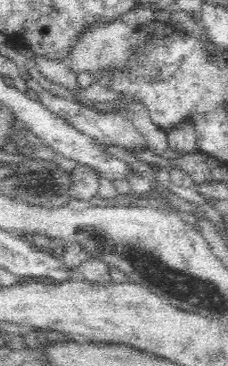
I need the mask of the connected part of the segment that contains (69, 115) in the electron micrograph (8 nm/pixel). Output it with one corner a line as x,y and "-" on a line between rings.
35,74
26,80
30,94
35,96
40,102
49,108
54,114
57,114
62,120
65,120
70,126
76,130
83,132
86,136
90,135
96,142
100,144
116,144
128,149
131,153
138,152
147,148
146,139
138,132
138,129
132,125
132,121
124,118
124,115
119,110
104,111
100,113
97,109
87,108
84,104
68,101
57,95
52,95
40,85
40,78

